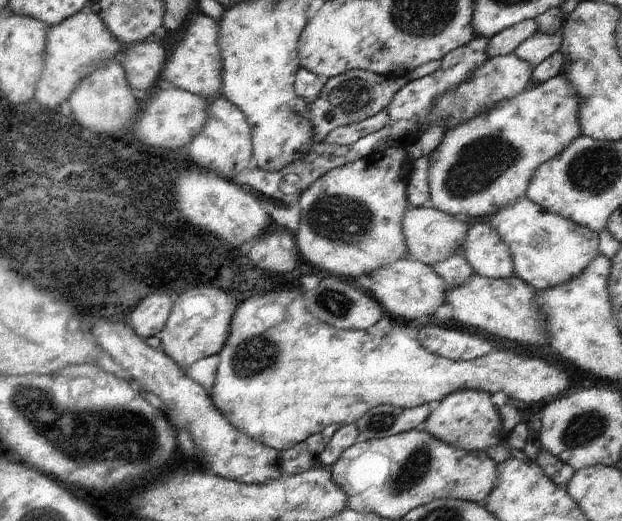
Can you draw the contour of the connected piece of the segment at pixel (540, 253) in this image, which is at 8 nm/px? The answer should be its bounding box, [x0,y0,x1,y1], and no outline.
[485,196,599,290]

